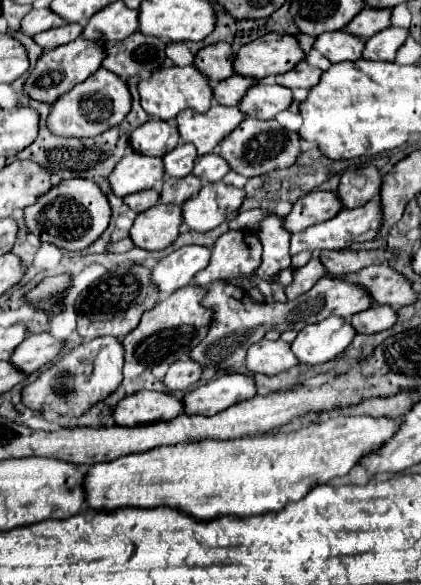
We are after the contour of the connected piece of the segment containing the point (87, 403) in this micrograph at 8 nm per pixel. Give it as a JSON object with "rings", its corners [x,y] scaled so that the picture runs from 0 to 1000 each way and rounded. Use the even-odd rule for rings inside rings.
{"rings":[[[240,574],[230,581],[192,585],[173,598],[154,602],[150,609],[135,609],[126,622],[112,622],[83,653],[64,656],[50,667],[50,684],[64,697],[88,704],[126,701],[145,711],[188,715],[202,701],[211,701],[221,691],[245,684],[249,677],[268,674],[287,650],[292,650],[292,591],[268,574]]]}

